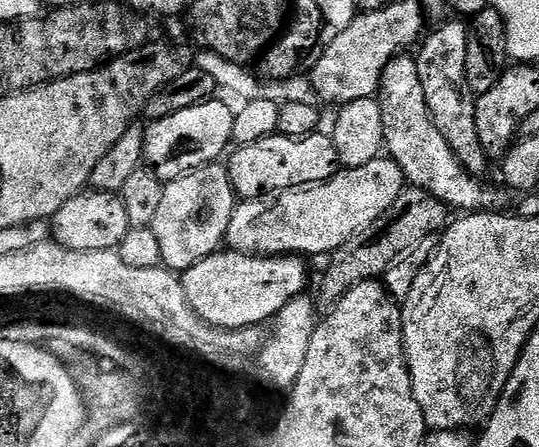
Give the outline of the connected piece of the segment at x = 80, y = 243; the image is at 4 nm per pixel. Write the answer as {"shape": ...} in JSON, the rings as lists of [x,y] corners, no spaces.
{"shape":[[[84,189],[74,195],[49,220],[51,239],[70,251],[97,253],[114,251],[125,241],[125,233],[131,231],[129,213],[125,213],[123,198],[113,191]]]}

